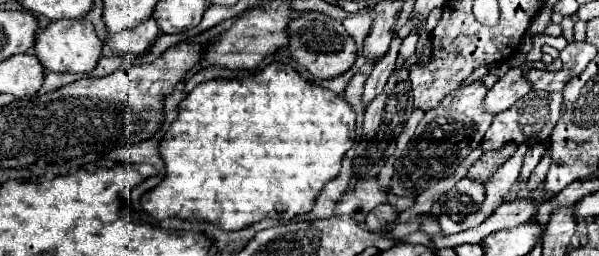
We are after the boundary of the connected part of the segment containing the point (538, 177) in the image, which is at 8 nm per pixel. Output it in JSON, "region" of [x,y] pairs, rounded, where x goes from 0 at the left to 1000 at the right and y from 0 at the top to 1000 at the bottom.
{"region":[[[915,555],[915,578],[912,578],[912,602],[905,609],[905,625],[902,625],[902,641],[891,656],[891,672],[888,672],[888,688],[881,695],[881,719],[878,719],[878,734],[881,742],[895,742],[905,711],[908,711],[908,695],[912,695],[912,680],[915,680],[915,656],[918,656],[918,633],[922,633],[922,617],[918,617],[918,602],[922,602],[922,563]]]}

